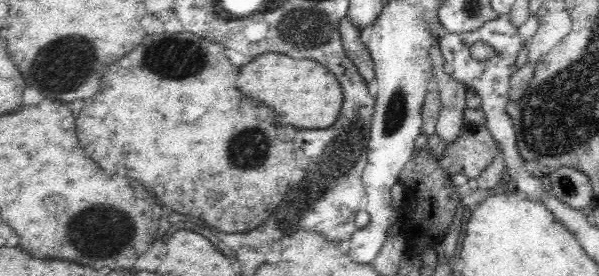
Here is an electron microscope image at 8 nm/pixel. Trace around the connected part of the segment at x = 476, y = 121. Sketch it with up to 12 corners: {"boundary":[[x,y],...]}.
{"boundary":[[466,106],[459,135],[440,166],[477,178],[497,145],[485,112]]}

